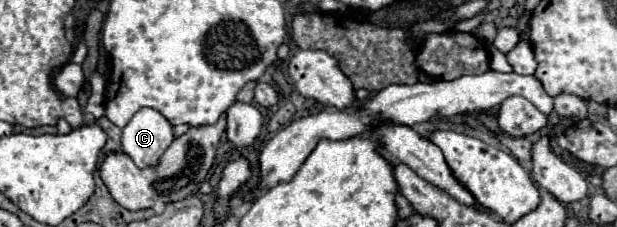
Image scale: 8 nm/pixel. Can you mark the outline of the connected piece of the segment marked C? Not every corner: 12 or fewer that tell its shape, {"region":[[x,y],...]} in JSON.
{"region":[[140,108],[122,130],[122,150],[138,168],[156,166],[174,126]]}

